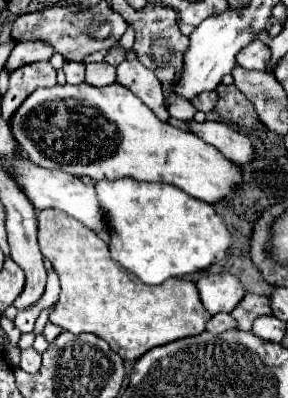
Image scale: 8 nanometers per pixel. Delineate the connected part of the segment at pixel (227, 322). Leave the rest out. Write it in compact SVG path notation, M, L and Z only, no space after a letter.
M215 314L207 324L207 330L211 334L221 334L221 332L227 332L233 328L237 328L237 322L233 320L231 314Z

